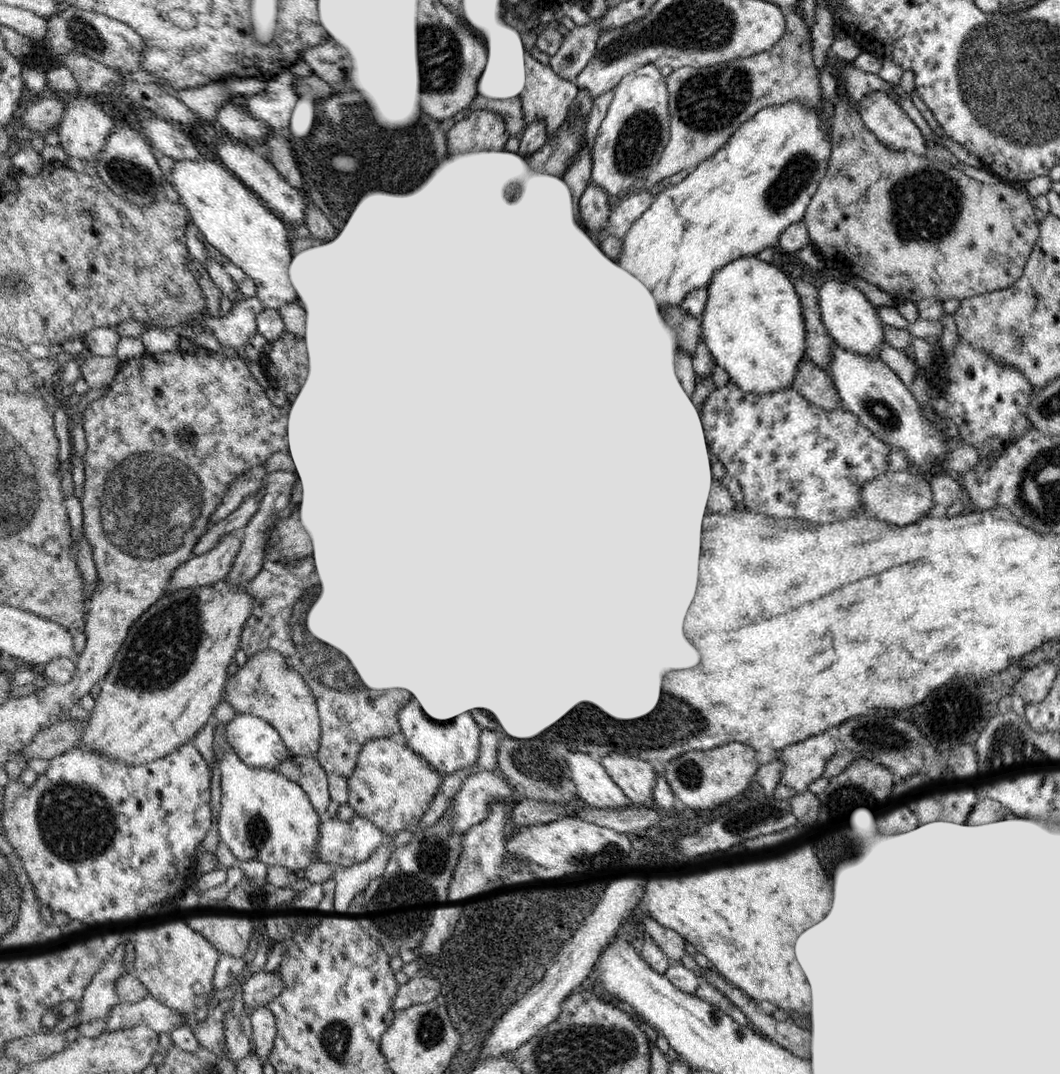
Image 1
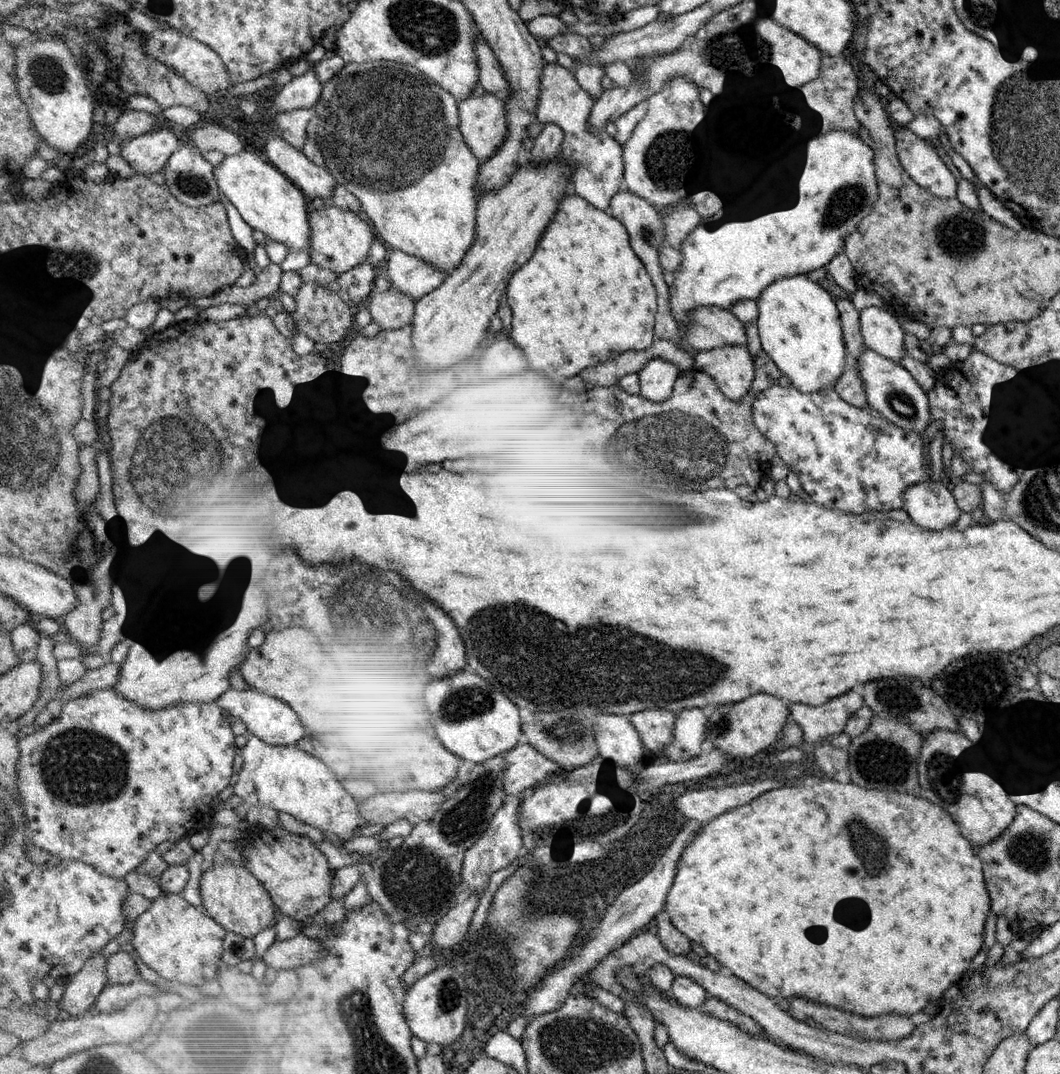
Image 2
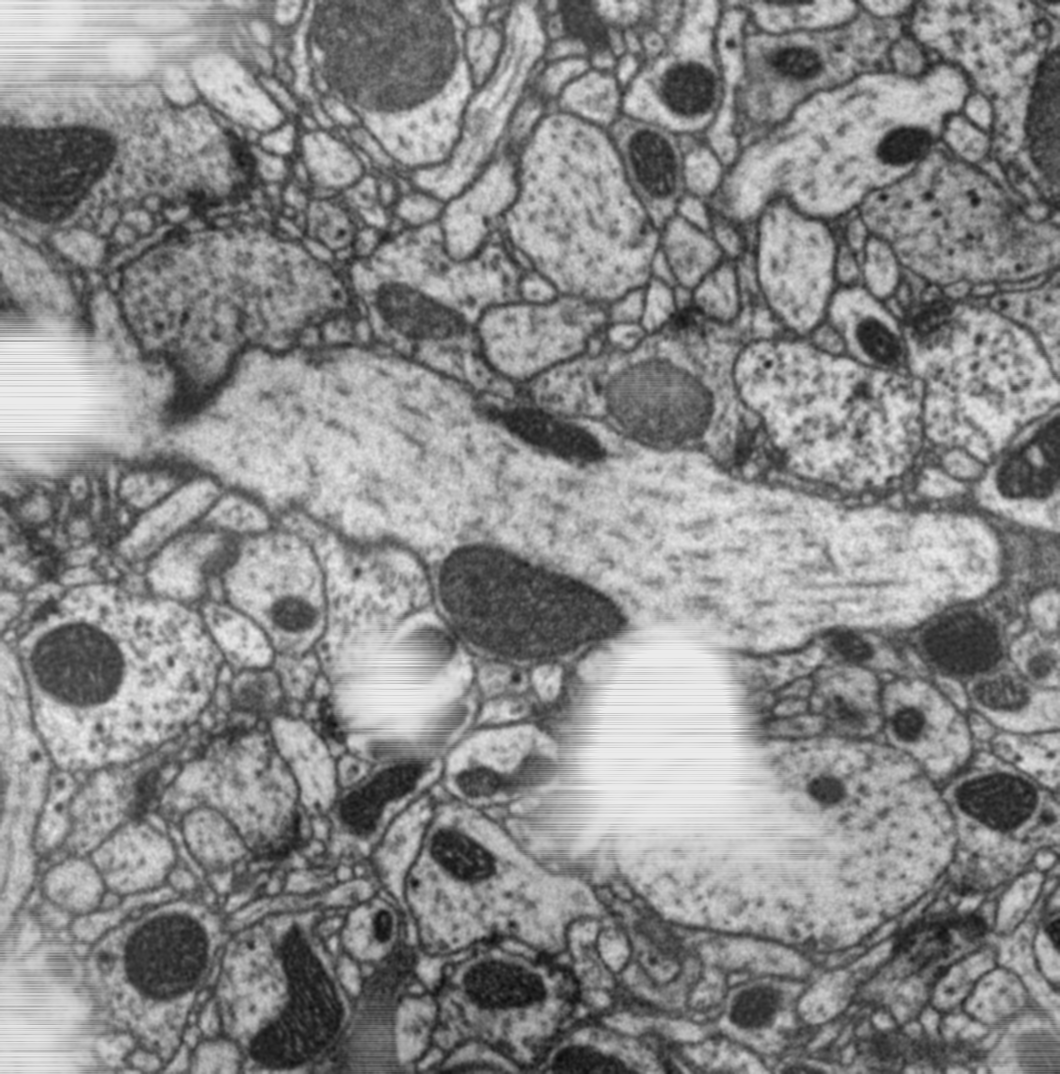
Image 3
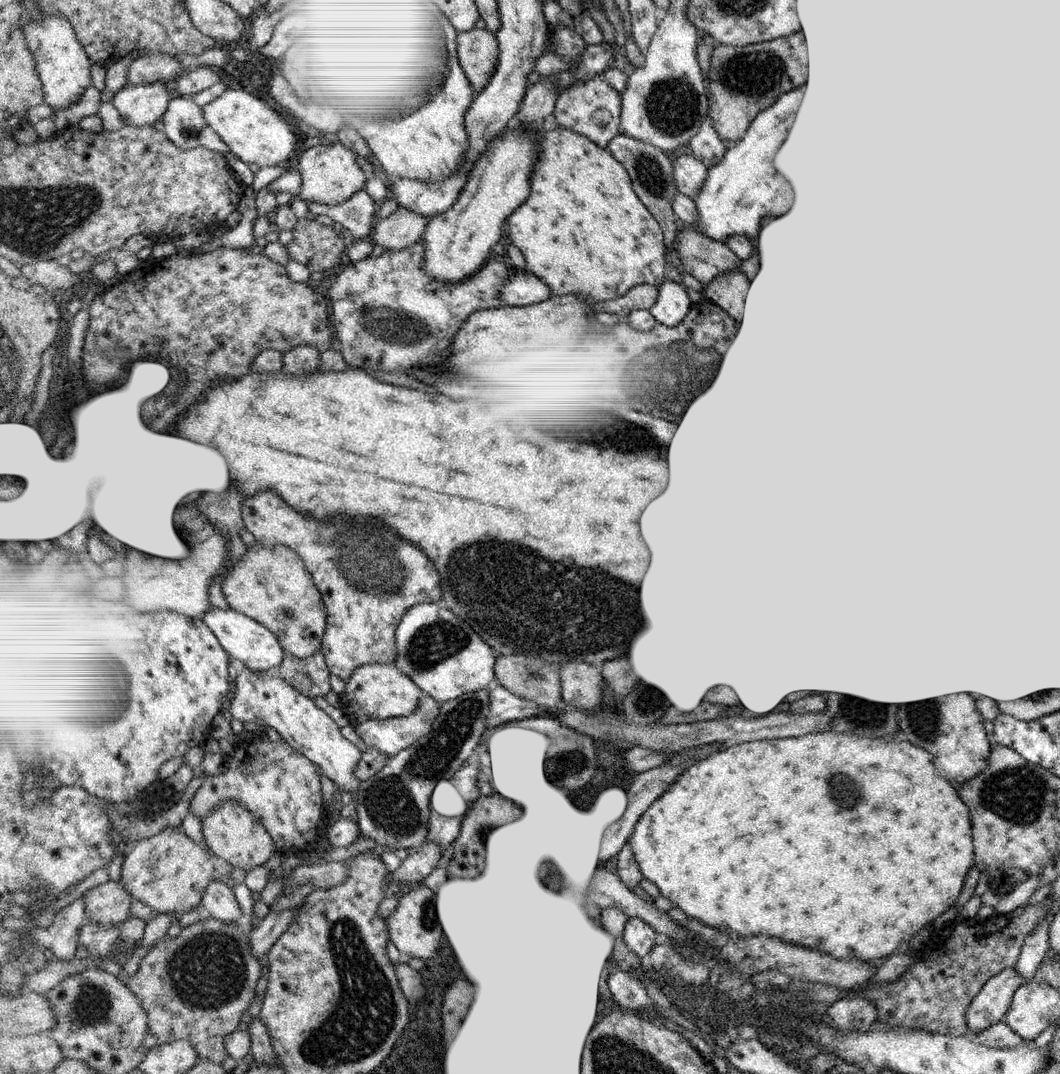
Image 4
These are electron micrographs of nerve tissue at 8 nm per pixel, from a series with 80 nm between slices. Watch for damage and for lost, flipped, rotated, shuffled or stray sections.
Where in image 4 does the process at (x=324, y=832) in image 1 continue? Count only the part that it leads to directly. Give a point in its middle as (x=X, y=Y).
(x=392, y=736)

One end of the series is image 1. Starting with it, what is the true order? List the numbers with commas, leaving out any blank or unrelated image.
1, 2, 4, 3

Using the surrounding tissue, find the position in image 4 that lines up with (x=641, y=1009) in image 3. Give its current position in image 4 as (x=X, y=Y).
(x=667, y=998)

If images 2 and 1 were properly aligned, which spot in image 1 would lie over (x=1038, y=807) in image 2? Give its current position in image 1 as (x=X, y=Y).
(x=1000, y=795)

